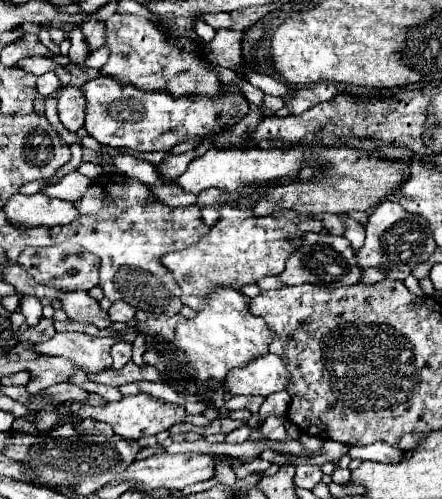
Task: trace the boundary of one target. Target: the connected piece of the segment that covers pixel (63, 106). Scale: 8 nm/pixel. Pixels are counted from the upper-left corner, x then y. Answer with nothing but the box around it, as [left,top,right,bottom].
[57,85,85,131]

